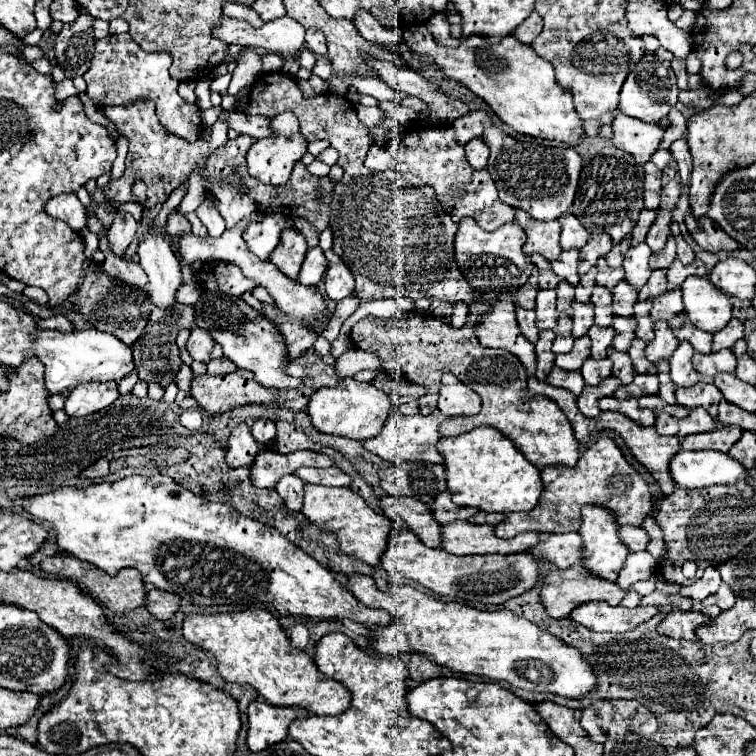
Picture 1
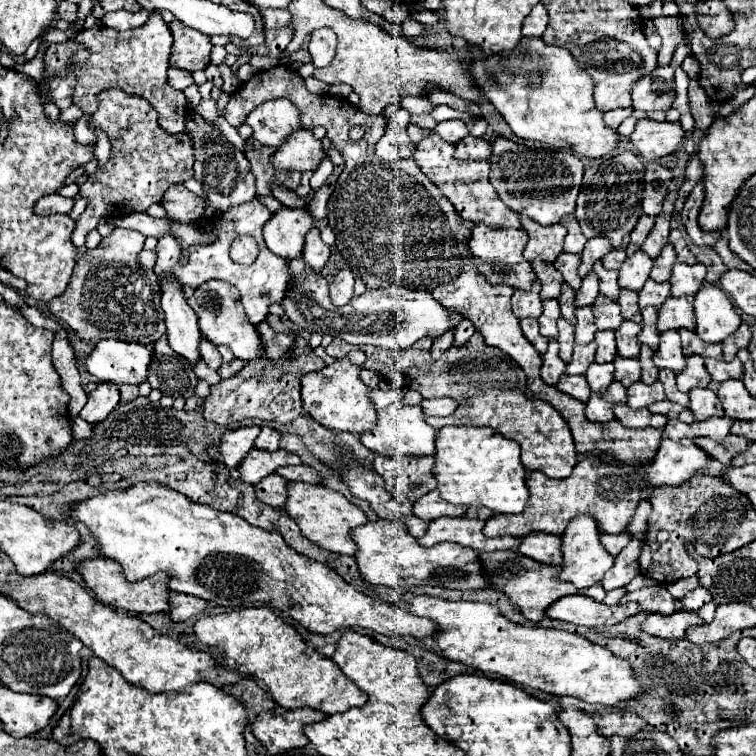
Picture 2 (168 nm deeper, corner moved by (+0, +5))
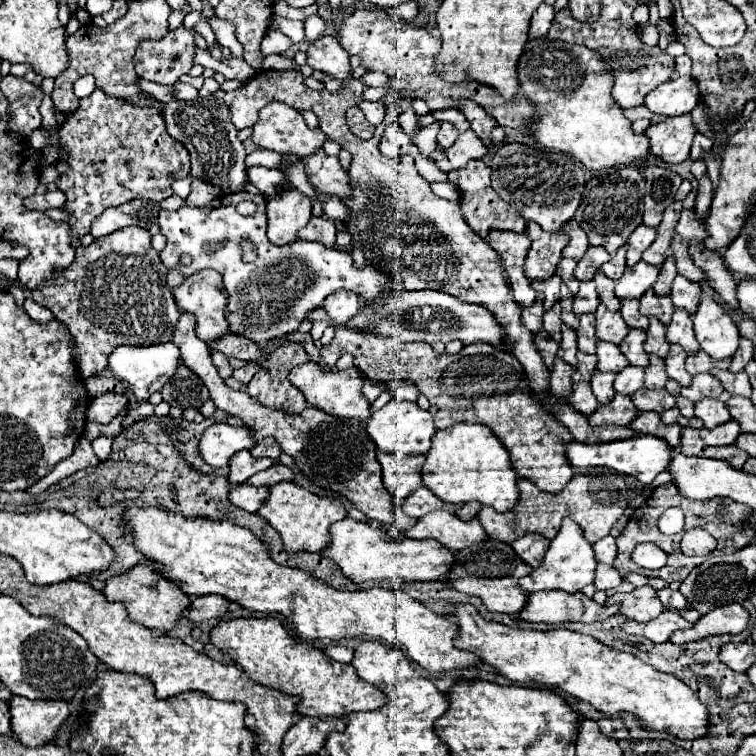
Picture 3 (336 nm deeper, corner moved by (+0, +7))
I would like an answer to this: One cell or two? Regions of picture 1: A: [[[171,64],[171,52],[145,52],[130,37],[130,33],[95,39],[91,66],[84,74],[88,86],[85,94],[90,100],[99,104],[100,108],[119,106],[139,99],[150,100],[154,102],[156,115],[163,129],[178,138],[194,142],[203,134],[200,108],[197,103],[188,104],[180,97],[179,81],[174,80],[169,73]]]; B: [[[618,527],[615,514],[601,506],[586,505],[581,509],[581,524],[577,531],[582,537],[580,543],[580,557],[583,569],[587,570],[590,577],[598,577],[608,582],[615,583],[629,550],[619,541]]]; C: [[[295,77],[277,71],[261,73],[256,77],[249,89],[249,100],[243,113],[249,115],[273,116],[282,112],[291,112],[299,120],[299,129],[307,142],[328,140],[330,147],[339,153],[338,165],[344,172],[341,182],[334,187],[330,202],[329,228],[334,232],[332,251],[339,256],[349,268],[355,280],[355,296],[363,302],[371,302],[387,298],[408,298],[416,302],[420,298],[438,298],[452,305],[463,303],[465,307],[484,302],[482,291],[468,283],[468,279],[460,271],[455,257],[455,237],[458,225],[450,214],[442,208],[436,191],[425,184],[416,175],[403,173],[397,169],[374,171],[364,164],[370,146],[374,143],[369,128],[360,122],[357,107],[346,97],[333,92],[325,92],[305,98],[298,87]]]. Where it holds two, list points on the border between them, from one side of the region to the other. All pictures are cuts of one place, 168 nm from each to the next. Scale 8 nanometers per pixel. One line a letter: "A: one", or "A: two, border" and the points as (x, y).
A: one
B: one
C: one

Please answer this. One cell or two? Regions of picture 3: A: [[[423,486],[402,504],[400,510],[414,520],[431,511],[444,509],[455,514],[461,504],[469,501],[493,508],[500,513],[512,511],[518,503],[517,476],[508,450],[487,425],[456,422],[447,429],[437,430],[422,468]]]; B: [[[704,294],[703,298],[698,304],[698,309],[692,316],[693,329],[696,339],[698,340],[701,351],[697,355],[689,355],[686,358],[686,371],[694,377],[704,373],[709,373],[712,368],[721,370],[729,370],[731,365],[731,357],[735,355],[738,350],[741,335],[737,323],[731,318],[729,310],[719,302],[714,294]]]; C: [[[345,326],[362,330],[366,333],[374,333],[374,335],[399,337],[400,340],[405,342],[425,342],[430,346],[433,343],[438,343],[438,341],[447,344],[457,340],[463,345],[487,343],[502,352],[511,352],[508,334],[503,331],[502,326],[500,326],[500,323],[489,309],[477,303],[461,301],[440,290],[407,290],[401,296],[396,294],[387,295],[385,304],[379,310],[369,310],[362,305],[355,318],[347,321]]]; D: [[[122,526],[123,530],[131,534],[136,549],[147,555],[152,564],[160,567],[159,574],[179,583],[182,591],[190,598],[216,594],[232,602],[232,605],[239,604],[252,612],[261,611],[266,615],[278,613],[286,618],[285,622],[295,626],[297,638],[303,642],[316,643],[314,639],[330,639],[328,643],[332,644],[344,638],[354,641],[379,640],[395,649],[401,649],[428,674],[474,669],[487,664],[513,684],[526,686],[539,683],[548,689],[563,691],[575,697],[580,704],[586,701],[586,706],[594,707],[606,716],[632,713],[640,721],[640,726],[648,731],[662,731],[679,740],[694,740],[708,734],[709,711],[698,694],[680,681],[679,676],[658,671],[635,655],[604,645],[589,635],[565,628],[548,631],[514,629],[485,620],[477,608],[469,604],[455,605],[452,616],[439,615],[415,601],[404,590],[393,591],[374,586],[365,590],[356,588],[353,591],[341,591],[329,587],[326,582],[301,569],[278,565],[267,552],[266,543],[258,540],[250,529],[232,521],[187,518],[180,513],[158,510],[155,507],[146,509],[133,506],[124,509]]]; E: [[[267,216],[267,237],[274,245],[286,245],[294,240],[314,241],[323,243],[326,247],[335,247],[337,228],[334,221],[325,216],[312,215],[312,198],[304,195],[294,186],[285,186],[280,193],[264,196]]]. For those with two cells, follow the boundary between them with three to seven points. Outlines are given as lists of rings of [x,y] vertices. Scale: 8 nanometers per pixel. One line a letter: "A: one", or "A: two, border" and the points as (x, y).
A: two, border (423, 486), (441, 500), (459, 505)
B: two, border (701, 351), (704, 350), (712, 358), (730, 358)
C: one
D: two, border (451, 616), (456, 620), (458, 627), (458, 635), (453, 644), (473, 653), (483, 663)
E: two, border (313, 216), (296, 233), (297, 237)

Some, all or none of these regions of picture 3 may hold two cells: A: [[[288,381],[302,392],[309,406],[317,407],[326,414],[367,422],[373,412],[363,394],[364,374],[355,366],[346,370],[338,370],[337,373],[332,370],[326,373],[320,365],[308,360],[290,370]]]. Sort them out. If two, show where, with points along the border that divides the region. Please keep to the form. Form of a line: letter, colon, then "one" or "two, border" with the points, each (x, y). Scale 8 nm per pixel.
A: one

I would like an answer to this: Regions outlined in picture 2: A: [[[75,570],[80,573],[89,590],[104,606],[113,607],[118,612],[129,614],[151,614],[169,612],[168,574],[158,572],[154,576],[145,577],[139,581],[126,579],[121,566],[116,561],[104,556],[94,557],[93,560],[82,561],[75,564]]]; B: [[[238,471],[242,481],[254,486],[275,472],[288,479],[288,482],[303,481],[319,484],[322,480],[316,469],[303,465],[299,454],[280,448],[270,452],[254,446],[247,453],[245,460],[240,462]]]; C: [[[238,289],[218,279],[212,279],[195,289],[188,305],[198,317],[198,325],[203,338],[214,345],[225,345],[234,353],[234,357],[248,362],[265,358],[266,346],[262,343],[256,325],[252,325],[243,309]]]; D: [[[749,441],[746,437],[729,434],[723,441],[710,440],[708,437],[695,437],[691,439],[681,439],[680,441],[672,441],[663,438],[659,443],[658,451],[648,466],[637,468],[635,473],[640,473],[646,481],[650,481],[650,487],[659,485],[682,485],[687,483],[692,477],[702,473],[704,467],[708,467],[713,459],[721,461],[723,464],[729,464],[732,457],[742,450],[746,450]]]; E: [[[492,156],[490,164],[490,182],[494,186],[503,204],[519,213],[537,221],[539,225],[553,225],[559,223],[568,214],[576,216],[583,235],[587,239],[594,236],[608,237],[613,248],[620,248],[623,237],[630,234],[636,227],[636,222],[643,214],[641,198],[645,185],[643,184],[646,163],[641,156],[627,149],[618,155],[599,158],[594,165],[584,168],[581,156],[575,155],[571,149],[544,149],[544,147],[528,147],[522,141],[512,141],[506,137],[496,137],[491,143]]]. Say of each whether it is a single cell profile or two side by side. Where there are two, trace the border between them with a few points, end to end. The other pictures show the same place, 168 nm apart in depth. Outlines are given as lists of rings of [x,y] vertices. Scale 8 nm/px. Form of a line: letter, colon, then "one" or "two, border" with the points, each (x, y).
A: one
B: two, border (302, 465), (285, 465), (275, 471)
C: one
D: two, border (693, 440), (699, 448), (703, 448), (713, 458)
E: two, border (585, 168), (578, 191), (573, 214)

